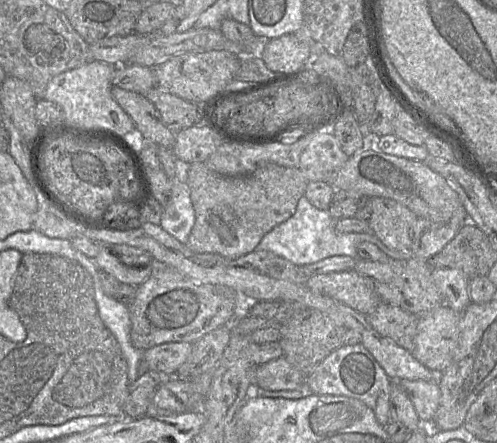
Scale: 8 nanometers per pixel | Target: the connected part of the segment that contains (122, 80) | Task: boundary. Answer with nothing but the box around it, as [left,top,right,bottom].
[112,63,155,96]

